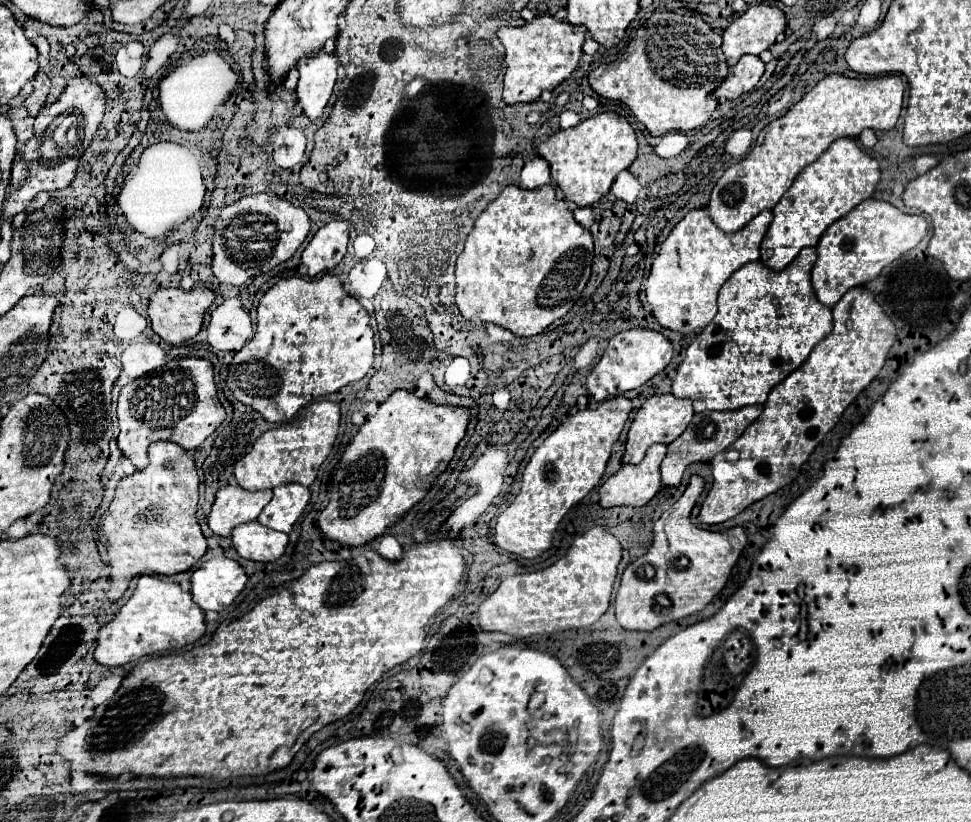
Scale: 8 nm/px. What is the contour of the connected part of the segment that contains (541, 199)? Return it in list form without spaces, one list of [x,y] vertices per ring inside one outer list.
[[[547,184],[535,190],[505,186],[503,192],[479,214],[465,248],[457,258],[457,294],[455,304],[463,318],[473,322],[493,322],[517,336],[535,336],[551,322],[565,316],[581,296],[593,262],[593,238],[583,228],[563,198],[557,198],[555,186]]]

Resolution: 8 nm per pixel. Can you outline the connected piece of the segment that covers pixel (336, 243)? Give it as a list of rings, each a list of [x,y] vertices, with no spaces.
[[[331,220],[323,228],[319,228],[301,256],[301,262],[307,268],[307,276],[315,278],[325,270],[335,268],[345,256],[347,240],[349,226],[345,220]]]

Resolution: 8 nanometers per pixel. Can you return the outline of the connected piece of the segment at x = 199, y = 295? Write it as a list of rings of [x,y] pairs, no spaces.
[[[181,288],[157,290],[151,296],[149,310],[147,310],[153,332],[159,334],[169,344],[181,344],[181,342],[197,336],[197,332],[201,330],[201,324],[203,324],[203,316],[205,316],[207,308],[213,304],[213,298],[215,298],[215,294],[209,288],[193,288],[189,292],[185,292]]]

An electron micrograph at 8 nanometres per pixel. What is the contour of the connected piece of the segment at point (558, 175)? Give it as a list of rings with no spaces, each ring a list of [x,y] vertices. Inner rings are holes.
[[[603,112],[573,128],[555,132],[539,144],[537,152],[549,162],[551,178],[563,190],[565,200],[583,208],[599,202],[611,190],[617,174],[631,166],[637,156],[637,136],[623,116],[617,112]]]

